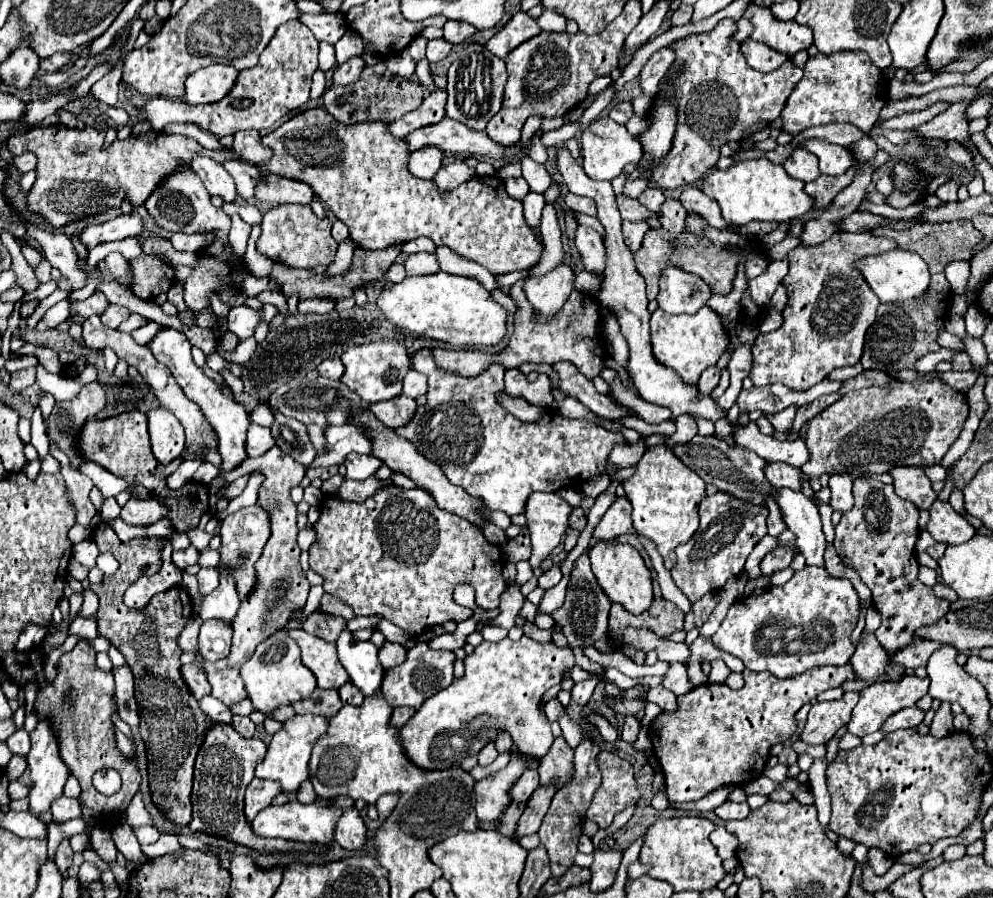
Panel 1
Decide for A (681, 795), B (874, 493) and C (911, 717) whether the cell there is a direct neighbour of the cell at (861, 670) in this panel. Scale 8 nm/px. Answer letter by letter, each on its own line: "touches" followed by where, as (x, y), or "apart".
A: touches (852, 670)
B: touches (881, 645)
C: apart

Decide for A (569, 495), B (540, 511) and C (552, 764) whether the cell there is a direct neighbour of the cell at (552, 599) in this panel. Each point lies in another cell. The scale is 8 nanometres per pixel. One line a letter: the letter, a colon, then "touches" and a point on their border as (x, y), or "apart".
A: apart
B: apart
C: apart

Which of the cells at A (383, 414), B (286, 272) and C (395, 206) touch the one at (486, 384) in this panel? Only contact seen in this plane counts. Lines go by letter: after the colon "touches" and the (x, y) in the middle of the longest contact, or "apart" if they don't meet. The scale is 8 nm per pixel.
A: touches (408, 420)
B: apart
C: apart

